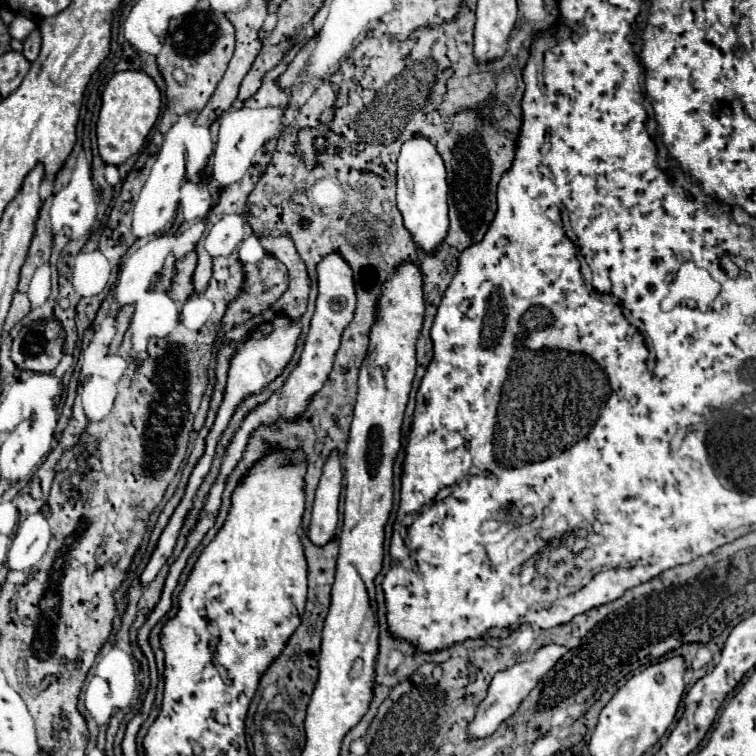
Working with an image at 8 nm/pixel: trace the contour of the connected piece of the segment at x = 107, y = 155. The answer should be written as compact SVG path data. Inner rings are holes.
M142 70L116 72L102 92L102 108L96 122L96 140L98 152L106 164L122 164L132 154L136 154L146 142L148 132L160 114L160 90L154 80Z

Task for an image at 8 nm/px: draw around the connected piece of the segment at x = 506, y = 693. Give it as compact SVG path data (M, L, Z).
M548 644L548 646L542 646L540 650L536 650L528 660L518 662L518 664L514 664L512 668L498 672L498 674L494 676L494 680L490 682L488 696L486 696L484 702L478 706L478 712L476 712L476 718L474 718L472 726L468 726L470 734L476 736L476 738L490 736L490 734L500 726L500 722L504 722L506 718L510 718L510 716L516 712L516 708L518 708L520 702L528 696L528 692L540 682L540 678L542 678L568 650L570 650L568 646Z

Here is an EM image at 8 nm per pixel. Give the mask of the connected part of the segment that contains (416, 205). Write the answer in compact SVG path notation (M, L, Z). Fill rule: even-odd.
M412 136L402 144L398 156L398 208L404 216L404 224L412 234L414 242L422 246L424 252L432 252L448 230L448 182L444 162L434 146L434 142L426 136Z

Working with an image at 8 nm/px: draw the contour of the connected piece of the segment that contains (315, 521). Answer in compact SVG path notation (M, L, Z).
M332 450L322 468L322 478L312 506L310 540L318 546L330 542L334 536L338 524L338 500L340 500L342 484L344 484L342 456L338 450Z

